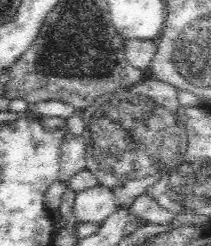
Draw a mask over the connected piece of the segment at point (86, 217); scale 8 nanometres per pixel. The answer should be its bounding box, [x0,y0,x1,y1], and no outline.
[71,185,116,224]

